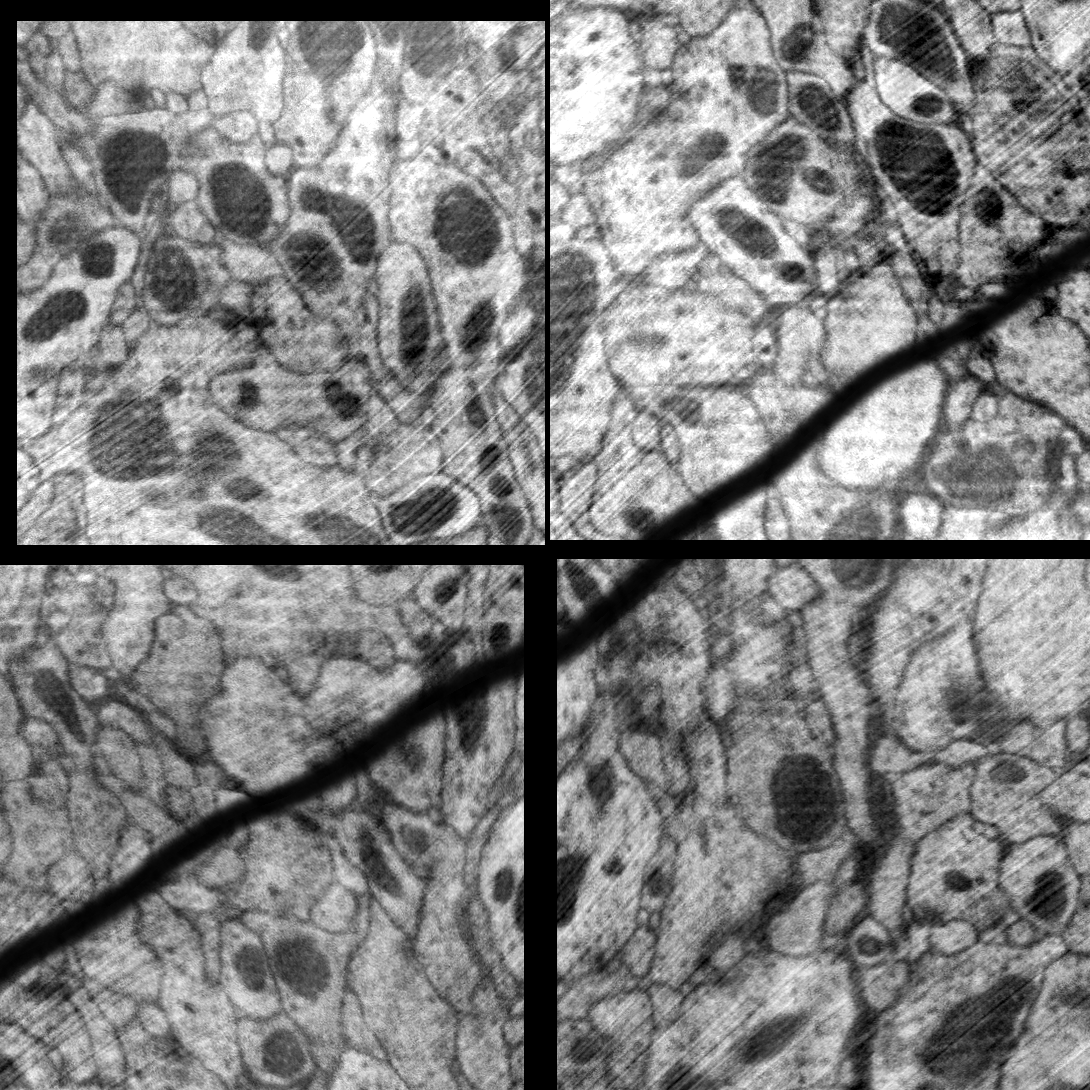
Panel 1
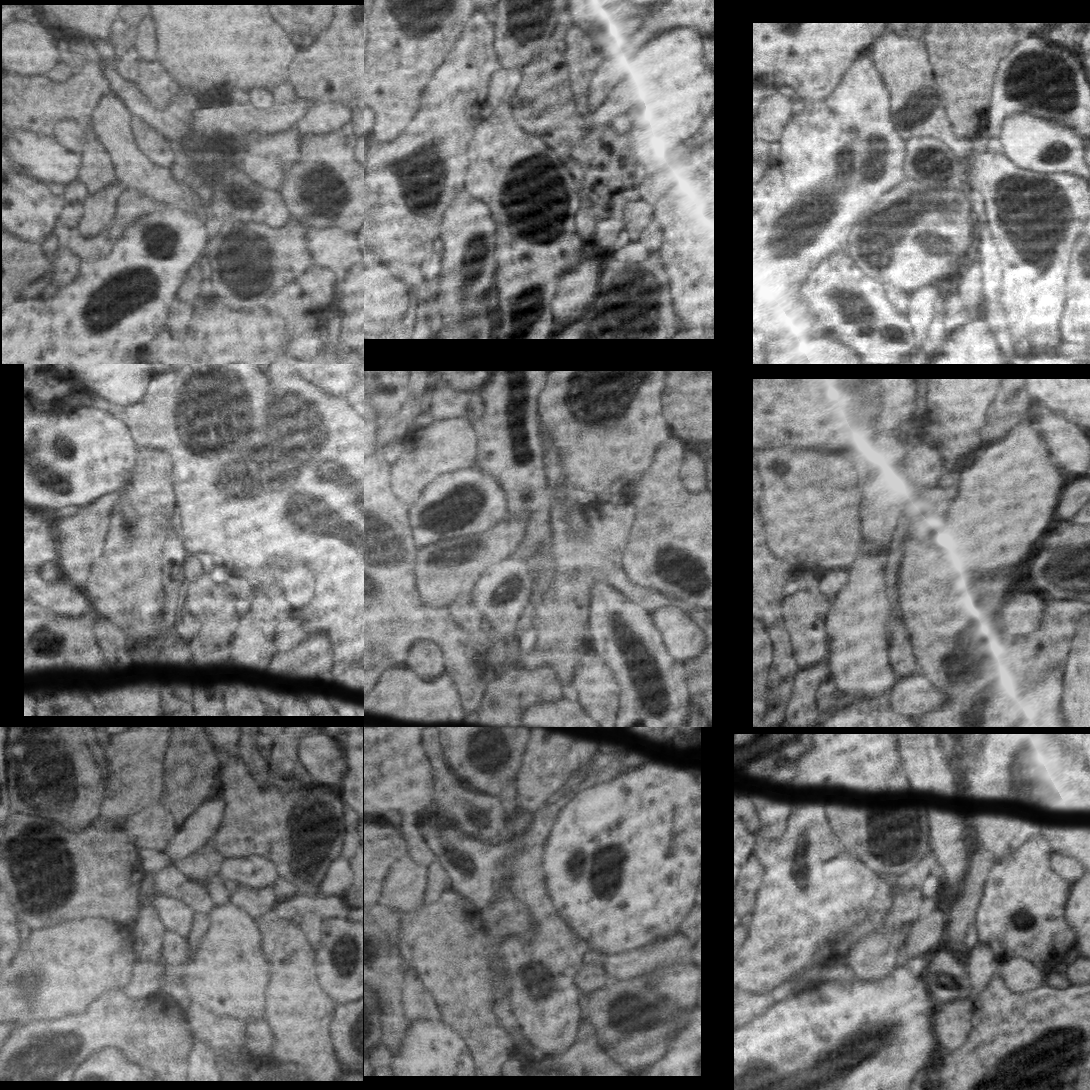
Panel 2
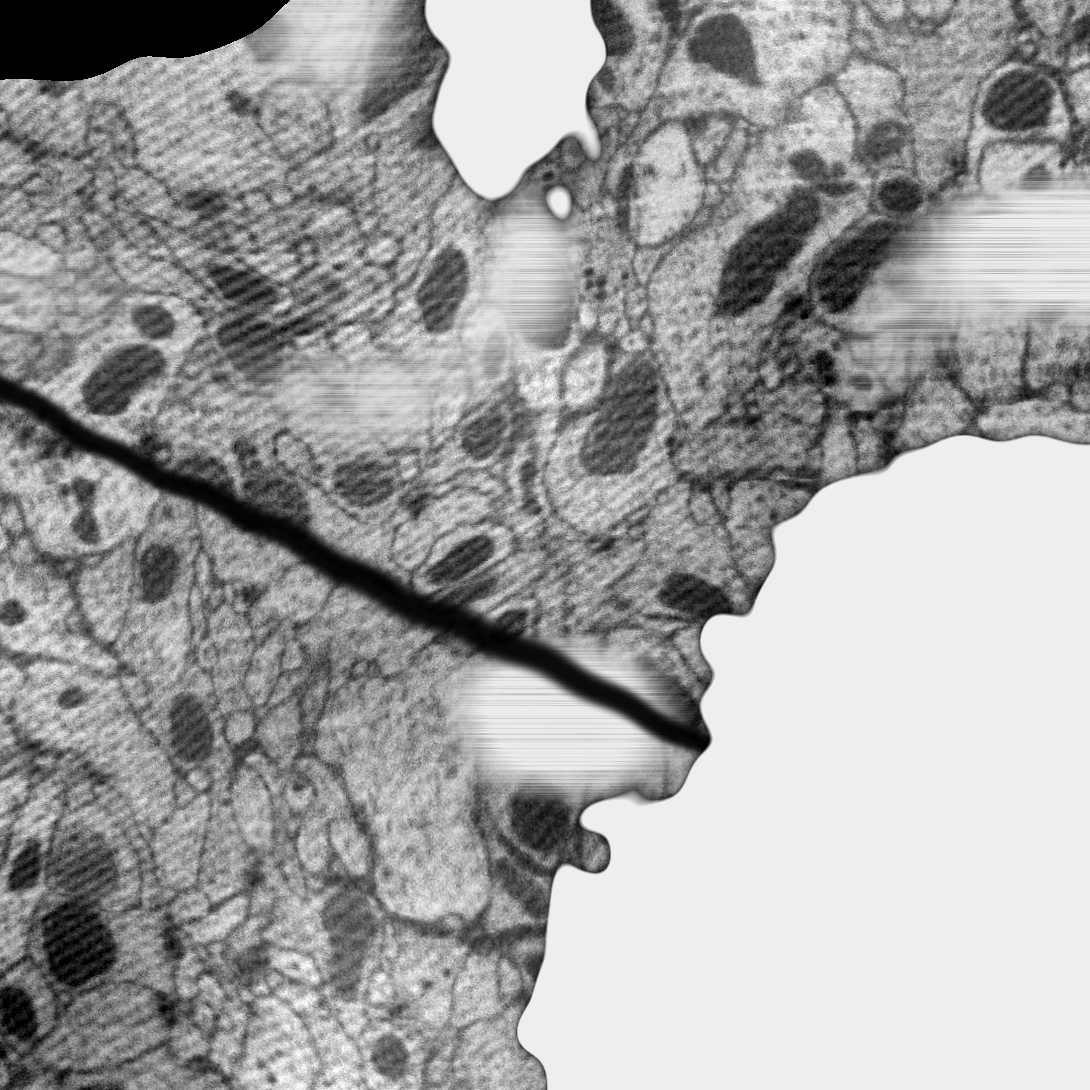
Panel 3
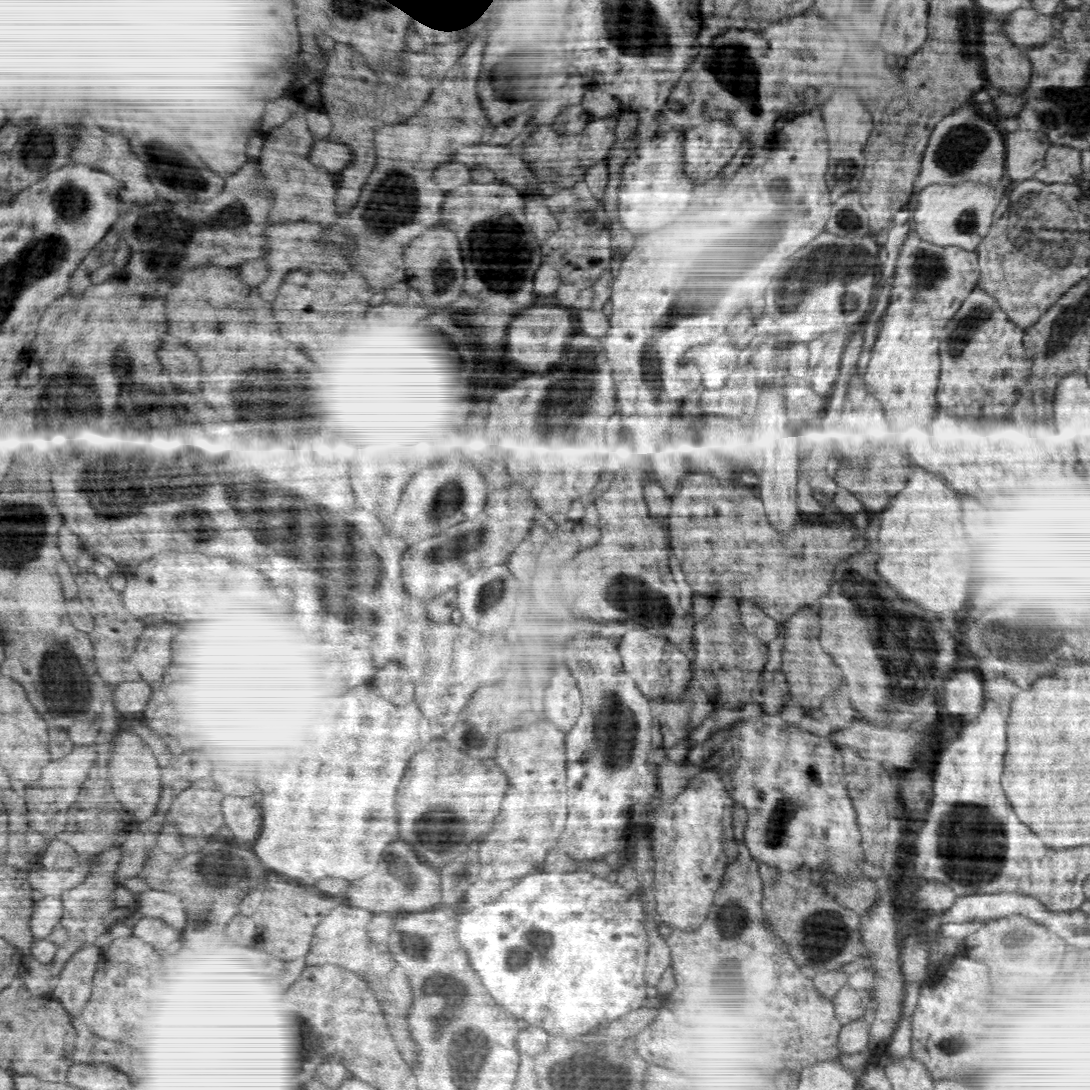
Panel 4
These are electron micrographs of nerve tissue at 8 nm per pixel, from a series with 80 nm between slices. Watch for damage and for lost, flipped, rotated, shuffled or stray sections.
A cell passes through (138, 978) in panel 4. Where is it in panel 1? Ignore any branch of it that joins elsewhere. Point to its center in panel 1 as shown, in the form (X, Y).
(117, 955)

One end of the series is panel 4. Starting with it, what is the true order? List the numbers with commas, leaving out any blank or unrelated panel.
4, 3, 2, 1

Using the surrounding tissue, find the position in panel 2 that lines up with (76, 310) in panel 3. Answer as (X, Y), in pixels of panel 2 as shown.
(82, 223)

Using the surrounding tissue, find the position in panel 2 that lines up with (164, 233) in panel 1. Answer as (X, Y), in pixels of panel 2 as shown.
(235, 221)

